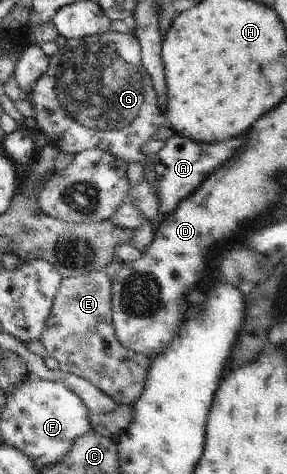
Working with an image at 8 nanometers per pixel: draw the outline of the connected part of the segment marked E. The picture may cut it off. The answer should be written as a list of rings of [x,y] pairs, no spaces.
[[[105,270],[63,278],[60,289],[46,320],[46,327],[39,337],[50,357],[59,363],[64,373],[75,373],[87,379],[109,395],[117,405],[132,405],[144,389],[148,363],[144,355],[136,355],[124,347],[115,336],[111,308],[112,280]]]

